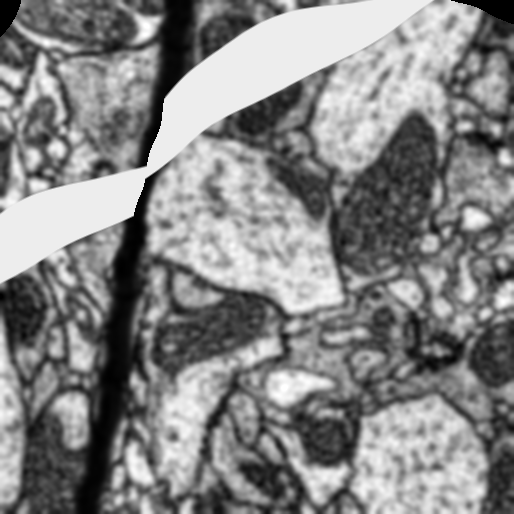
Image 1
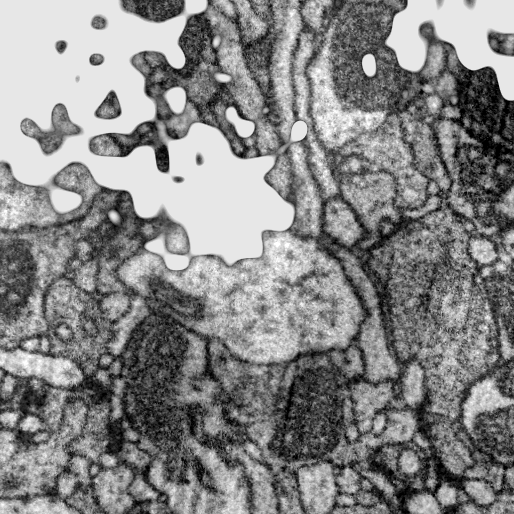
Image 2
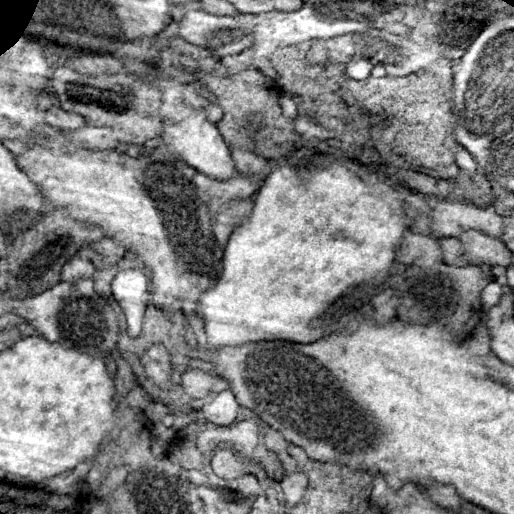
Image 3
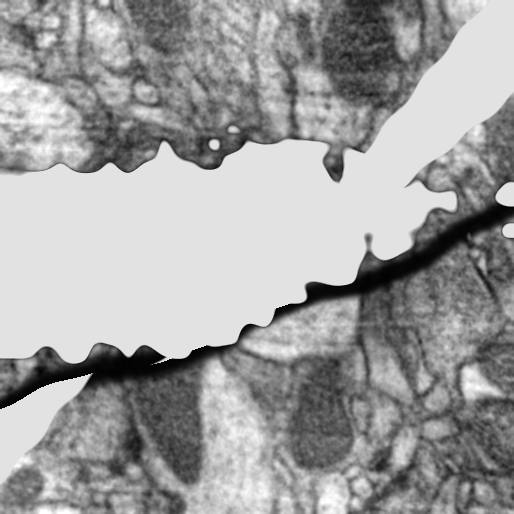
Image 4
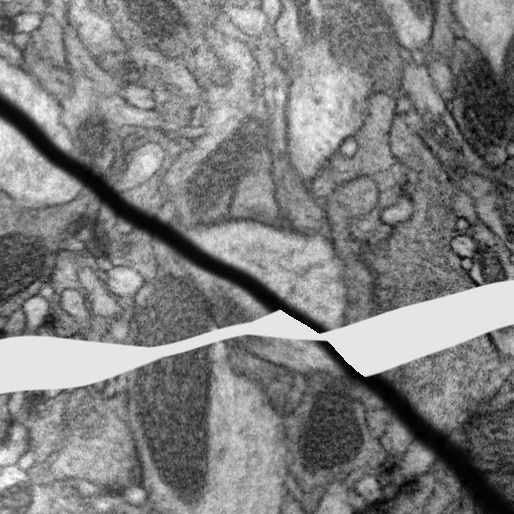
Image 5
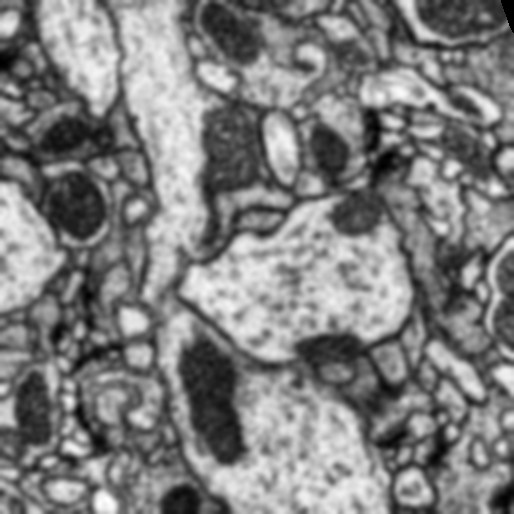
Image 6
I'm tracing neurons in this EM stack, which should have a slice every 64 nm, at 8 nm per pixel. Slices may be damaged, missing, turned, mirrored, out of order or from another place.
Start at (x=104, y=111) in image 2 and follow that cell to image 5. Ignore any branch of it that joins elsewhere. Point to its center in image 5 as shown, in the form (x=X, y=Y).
(x=59, y=82)

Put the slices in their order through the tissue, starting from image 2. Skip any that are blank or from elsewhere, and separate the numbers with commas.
2, 4, 5, 1, 3, 6

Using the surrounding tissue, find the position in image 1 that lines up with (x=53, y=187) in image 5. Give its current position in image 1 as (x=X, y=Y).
(x=430, y=407)

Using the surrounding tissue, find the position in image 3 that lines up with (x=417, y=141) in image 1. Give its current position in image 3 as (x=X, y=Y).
(x=369, y=436)

